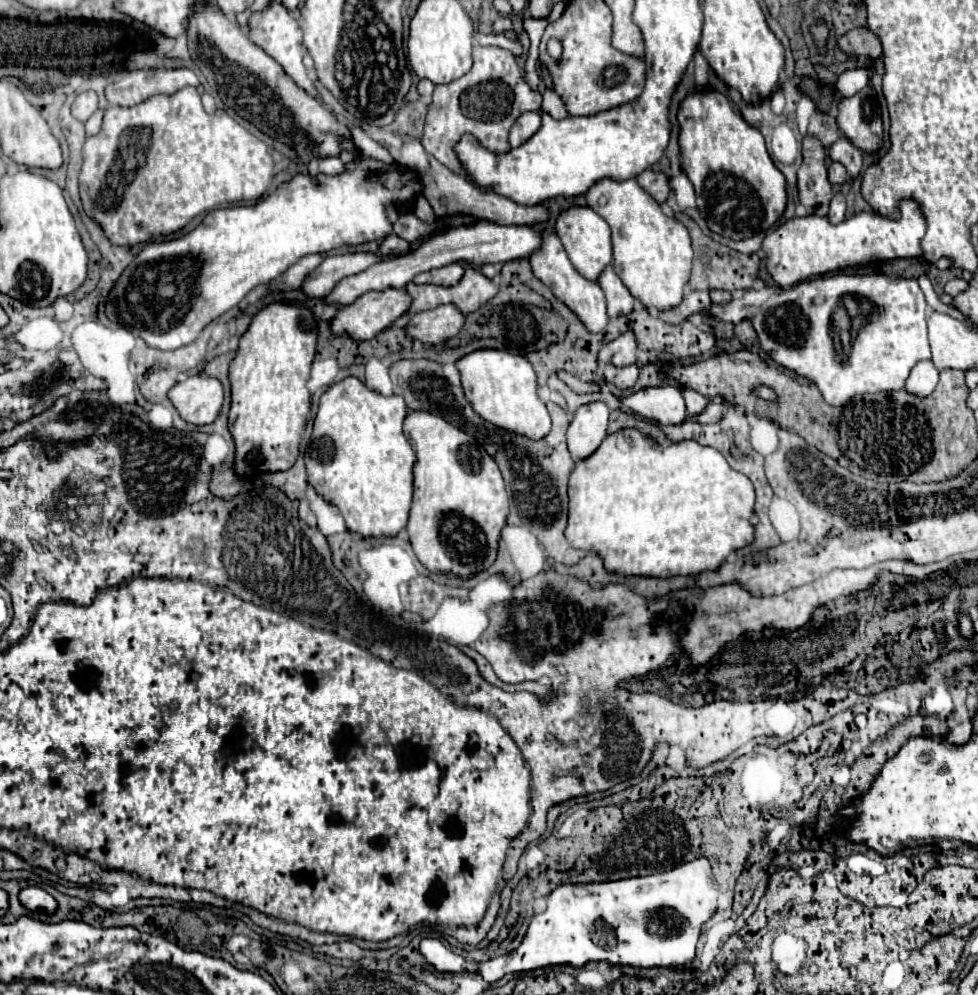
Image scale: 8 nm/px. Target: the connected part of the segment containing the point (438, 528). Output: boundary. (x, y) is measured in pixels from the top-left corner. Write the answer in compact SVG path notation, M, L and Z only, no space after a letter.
M409 411L405 417L405 435L413 441L411 445L417 455L413 467L413 505L407 523L409 543L415 555L429 571L453 571L469 577L475 571L489 569L497 557L497 539L509 513L505 483L493 457L469 433L435 413Z

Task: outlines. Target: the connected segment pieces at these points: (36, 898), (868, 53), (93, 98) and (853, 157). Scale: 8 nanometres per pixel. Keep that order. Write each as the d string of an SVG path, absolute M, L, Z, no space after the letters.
M23 887L19 891L19 901L29 909L29 911L45 911L53 913L57 909L57 901L43 889L39 887Z
M855 27L847 31L839 41L841 51L855 57L869 57L879 59L881 57L881 41L869 27Z
M93 91L77 95L71 105L71 113L77 119L87 119L95 109L97 109L97 95Z
M841 137L839 141L835 141L829 149L829 157L831 161L839 161L847 173L851 177L857 177L859 171L861 171L861 163L863 163L863 157L861 157L861 149L857 149L851 141L847 141L845 137Z

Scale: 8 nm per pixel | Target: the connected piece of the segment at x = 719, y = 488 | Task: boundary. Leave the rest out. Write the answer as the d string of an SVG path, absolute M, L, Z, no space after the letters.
M619 429L613 435L607 435L599 449L591 453L587 459L575 463L571 477L569 477L569 521L565 527L565 537L571 547L575 549L585 549L585 551L595 551L603 557L605 565L609 571L623 573L623 575L649 575L649 577L671 577L671 575L693 575L709 569L717 569L721 561L733 551L745 547L753 539L753 525L751 525L751 515L753 515L753 501L755 501L755 489L751 481L733 471L725 457L713 449L713 447L703 447L697 441L679 441L679 443L669 443L669 445L659 445L655 439L639 433L637 429Z

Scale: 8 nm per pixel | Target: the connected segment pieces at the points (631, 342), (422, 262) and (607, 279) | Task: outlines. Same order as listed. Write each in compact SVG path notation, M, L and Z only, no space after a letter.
M631 331L621 333L615 341L609 341L601 353L599 361L613 365L629 365L637 361L637 337Z
M481 221L479 225L471 225L471 227L455 227L455 229L449 229L447 233L445 231L439 233L439 237L431 237L417 251L375 263L369 269L365 269L363 273L345 277L343 281L339 281L335 285L335 289L329 293L327 301L339 301L341 305L349 305L367 291L383 291L387 287L405 287L409 281L413 281L413 277L417 273L423 273L423 271L429 271L435 267L443 267L453 261L469 263L473 267L481 267L485 263L505 263L505 261L513 261L513 259L531 255L535 249L539 249L539 245L541 245L539 231L535 231L527 225L497 225L491 221Z
M607 265L607 269L603 269L597 283L599 283L599 287L603 289L603 293L607 297L607 313L609 313L609 317L619 317L619 315L631 313L631 309L633 309L631 291L623 285L623 281L619 281L619 277L613 271L611 265Z

